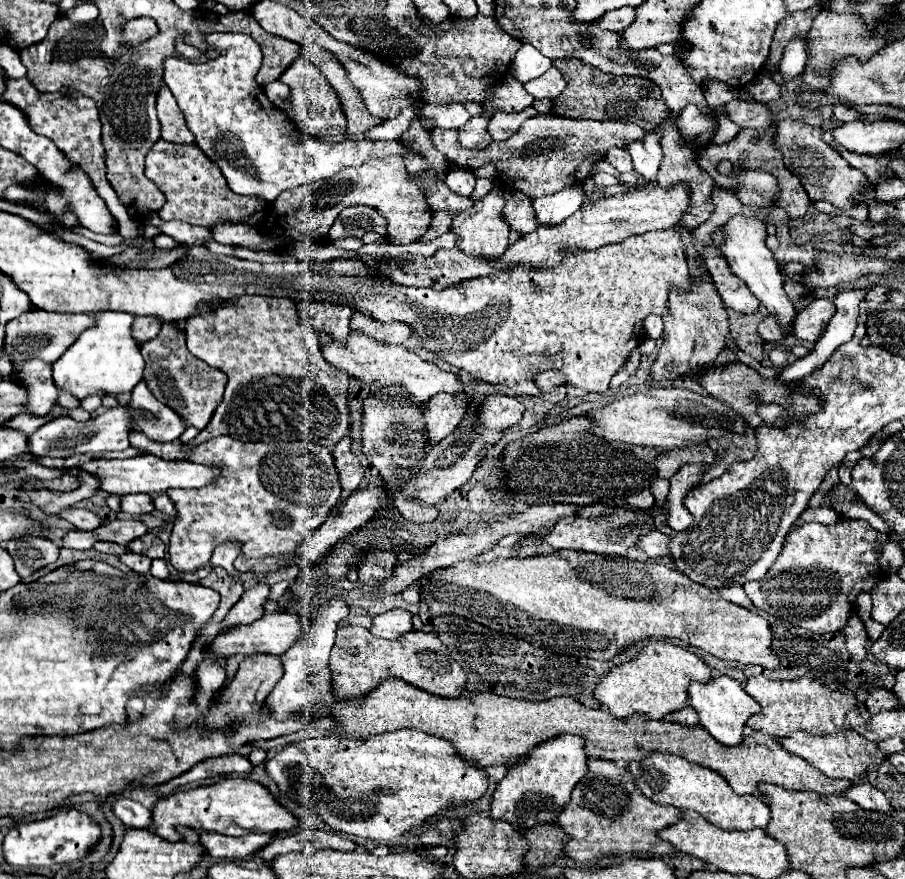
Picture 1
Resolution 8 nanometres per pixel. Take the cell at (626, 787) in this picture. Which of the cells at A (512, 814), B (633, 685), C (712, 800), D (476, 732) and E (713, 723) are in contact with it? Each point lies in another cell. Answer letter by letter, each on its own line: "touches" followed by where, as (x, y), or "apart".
A: touches (572, 790)
B: apart
C: touches (646, 795)
D: touches (607, 759)
E: apart

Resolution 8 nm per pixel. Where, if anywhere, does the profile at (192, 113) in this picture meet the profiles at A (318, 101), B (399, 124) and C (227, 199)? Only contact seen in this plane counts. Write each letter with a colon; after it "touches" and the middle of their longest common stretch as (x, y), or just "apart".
A: touches (317, 136)
B: touches (379, 139)
C: touches (223, 174)

